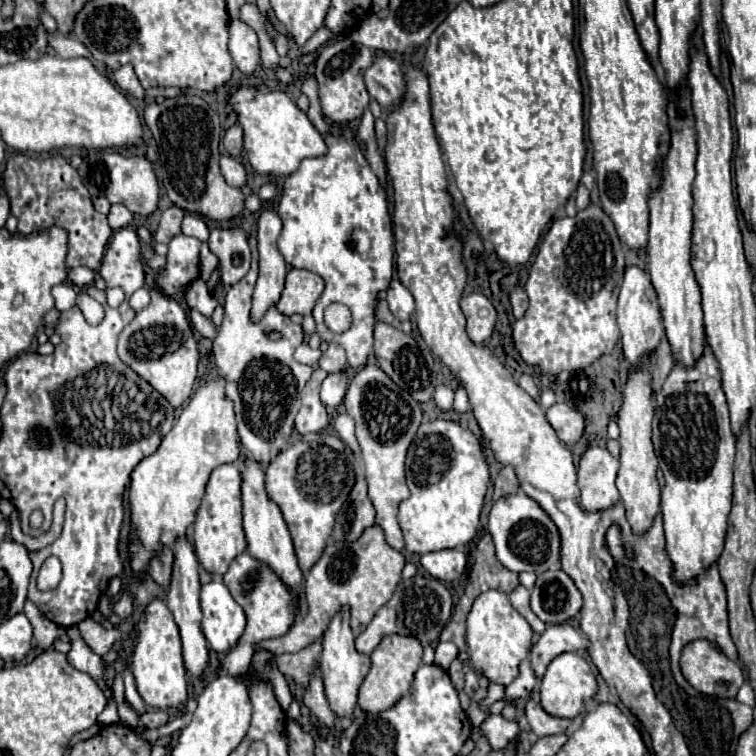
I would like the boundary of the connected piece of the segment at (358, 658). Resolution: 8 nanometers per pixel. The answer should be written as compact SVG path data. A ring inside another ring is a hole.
M343 606L329 622L325 634L323 634L323 652L319 658L319 670L323 676L323 686L325 686L325 696L327 702L331 706L331 710L337 716L351 716L353 708L357 704L357 690L363 682L363 678L369 672L369 656L357 652L355 648L355 636L351 630L351 614L349 614L349 606Z

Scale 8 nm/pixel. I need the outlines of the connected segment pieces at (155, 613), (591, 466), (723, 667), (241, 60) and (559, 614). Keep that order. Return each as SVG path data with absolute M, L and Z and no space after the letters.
M153 600L139 620L139 638L131 654L131 672L145 704L165 710L181 706L187 700L187 674L181 658L179 628L163 600Z
M589 446L577 466L577 484L581 490L581 504L589 512L605 510L619 500L615 488L615 476L619 460L613 458L607 448Z
M703 638L691 640L689 644L683 646L683 650L681 650L681 672L683 672L685 680L697 692L709 694L709 696L719 696L719 698L735 698L737 690L745 682L741 666L737 662L731 662L715 642L703 640Z
M233 22L229 26L229 50L235 66L251 74L259 64L259 44L257 34L245 22Z
M563 570L541 574L531 590L531 610L545 624L569 622L583 608L583 596Z

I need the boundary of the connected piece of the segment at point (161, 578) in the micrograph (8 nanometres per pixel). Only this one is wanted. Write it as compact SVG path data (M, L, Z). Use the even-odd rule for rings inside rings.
M165 548L163 554L159 558L153 558L151 560L151 578L167 592L169 586L171 586L171 576L173 576L173 562L175 562L175 556L173 556L173 550L171 548Z

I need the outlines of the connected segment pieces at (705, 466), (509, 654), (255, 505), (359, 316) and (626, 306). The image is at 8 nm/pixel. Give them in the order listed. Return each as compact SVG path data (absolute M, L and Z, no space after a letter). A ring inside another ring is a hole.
M705 342L701 358L691 368L675 360L665 384L655 396L653 444L659 468L665 476L661 514L667 552L675 566L675 576L681 582L689 582L711 562L717 562L719 550L723 550L727 514L731 510L735 434L731 430L725 394L721 388L703 388L707 378L715 384L721 382L719 362Z
M499 590L483 592L475 602L471 612L467 614L467 652L471 668L479 674L487 676L491 682L497 684L511 684L511 680L519 674L517 668L521 660L529 656L533 630L527 620L511 606L509 596Z
M247 456L243 460L243 472L241 472L243 484L241 484L241 494L243 494L243 528L245 528L245 536L247 536L247 550L253 558L267 562L277 574L279 578L289 584L291 590L301 592L301 570L297 566L297 558L293 552L293 542L287 530L287 524L281 516L279 506L269 500L267 492L265 492L265 472L261 462L257 462L255 458Z
M345 128L341 134L323 134L323 140L327 152L301 160L299 168L285 178L277 206L283 220L277 246L287 264L311 270L325 280L325 290L313 310L317 334L327 342L341 344L347 352L349 366L357 370L367 362L373 350L377 292L391 282L395 242L387 194L371 172L355 134ZM331 302L341 302L353 312L353 324L343 334L333 334L323 326L323 310Z
M627 266L623 274L623 284L619 292L619 312L617 312L617 322L621 328L621 344L623 344L623 354L629 364L635 364L643 352L655 350L659 346L659 340L663 336L663 324L661 324L661 314L659 314L659 302L655 288L651 284L651 278L645 270L639 266Z

